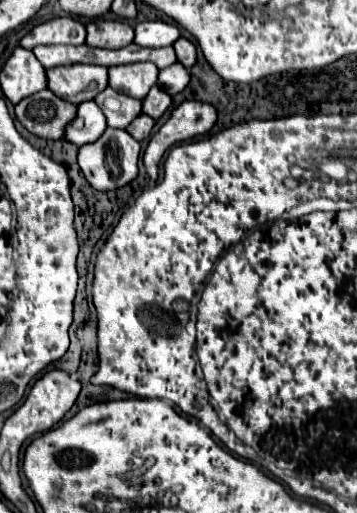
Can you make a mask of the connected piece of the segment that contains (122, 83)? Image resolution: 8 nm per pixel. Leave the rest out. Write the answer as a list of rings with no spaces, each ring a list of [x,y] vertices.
[[[152,62],[112,66],[108,70],[108,86],[136,100],[144,100],[148,90],[156,84],[156,78],[158,68]]]

